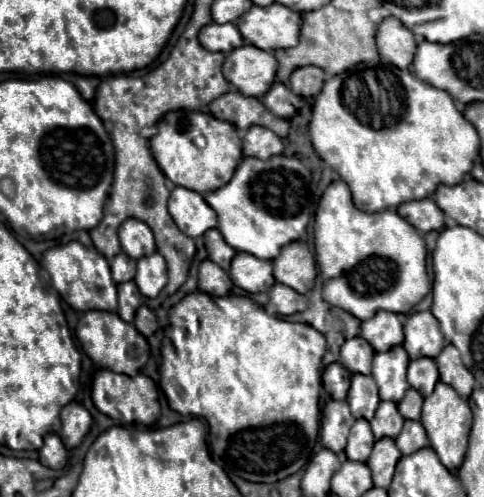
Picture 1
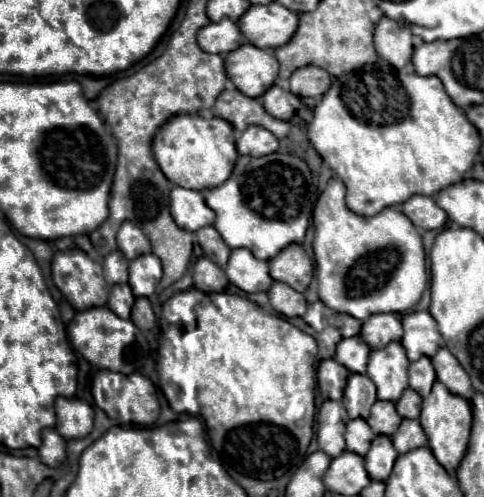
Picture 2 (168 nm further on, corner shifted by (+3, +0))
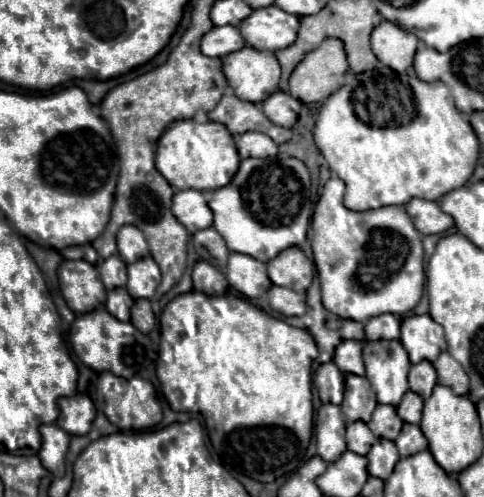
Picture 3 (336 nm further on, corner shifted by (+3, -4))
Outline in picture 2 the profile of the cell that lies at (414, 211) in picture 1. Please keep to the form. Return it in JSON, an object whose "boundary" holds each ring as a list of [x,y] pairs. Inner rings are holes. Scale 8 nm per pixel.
{"boundary":[[[414,195],[402,203],[402,213],[420,229],[442,229],[446,223],[446,211],[440,209],[432,197]]]}

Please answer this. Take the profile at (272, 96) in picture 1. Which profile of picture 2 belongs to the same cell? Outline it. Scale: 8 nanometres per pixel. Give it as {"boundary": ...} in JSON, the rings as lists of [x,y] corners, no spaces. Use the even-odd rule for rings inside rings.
{"boundary":[[[272,85],[264,95],[262,95],[262,105],[264,109],[276,117],[276,119],[282,119],[282,121],[290,121],[292,115],[294,115],[294,107],[290,105],[290,101],[286,99],[286,93],[278,87],[278,85]]]}

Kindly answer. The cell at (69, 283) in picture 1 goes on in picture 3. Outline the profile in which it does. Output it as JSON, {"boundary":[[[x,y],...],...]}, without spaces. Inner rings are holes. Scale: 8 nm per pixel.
{"boundary":[[[64,261],[58,269],[60,291],[74,313],[88,313],[106,303],[106,289],[88,261]]]}

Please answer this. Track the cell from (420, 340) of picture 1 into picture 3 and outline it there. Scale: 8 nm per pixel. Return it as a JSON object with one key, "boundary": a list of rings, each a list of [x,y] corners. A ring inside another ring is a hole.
{"boundary":[[[410,315],[402,319],[402,337],[404,349],[408,351],[410,363],[434,361],[438,353],[446,349],[442,327],[432,321],[430,315]]]}

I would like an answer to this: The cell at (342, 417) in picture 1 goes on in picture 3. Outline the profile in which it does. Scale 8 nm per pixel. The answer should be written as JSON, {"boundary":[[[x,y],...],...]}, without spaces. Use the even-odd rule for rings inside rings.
{"boundary":[[[326,403],[318,409],[316,415],[316,447],[318,455],[332,463],[346,451],[346,437],[344,437],[344,415],[338,405]]]}

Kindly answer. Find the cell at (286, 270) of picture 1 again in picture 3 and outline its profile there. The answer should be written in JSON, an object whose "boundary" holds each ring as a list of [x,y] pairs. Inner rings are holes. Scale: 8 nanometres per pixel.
{"boundary":[[[290,247],[268,263],[268,273],[274,285],[306,293],[314,279],[314,263],[298,247]]]}

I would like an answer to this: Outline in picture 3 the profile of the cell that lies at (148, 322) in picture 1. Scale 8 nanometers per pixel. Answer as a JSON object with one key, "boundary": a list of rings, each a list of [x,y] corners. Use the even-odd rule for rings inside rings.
{"boundary":[[[134,301],[134,305],[132,305],[132,319],[130,321],[132,321],[132,325],[138,331],[150,333],[154,329],[154,325],[156,325],[150,301]]]}

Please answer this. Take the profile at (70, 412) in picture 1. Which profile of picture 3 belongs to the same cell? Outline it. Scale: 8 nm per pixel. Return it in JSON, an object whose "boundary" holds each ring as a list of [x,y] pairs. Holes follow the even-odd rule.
{"boundary":[[[88,395],[60,397],[58,407],[60,407],[60,417],[56,421],[58,427],[62,427],[70,435],[88,435],[90,433],[96,409]]]}

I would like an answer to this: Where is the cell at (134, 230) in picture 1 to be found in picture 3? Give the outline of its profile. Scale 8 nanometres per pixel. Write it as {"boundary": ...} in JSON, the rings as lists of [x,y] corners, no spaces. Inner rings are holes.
{"boundary":[[[124,225],[118,231],[118,253],[126,263],[134,263],[148,255],[148,243],[138,227]]]}

